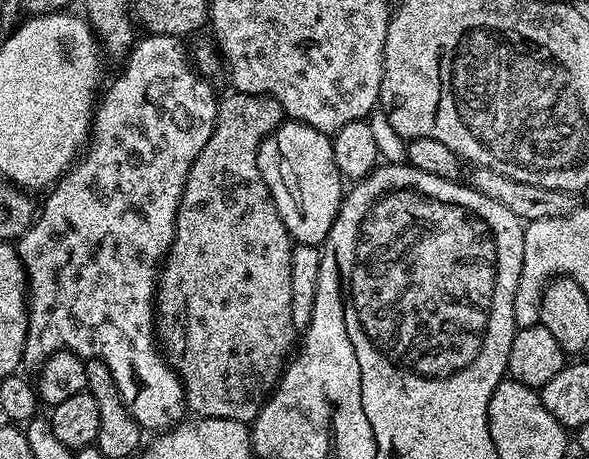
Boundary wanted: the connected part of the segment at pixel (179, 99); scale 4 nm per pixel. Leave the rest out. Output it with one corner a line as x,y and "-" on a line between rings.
144,35
136,39
133,47
126,53
127,65
123,73
111,84
107,93
102,93
96,103
95,115
91,121
91,135
85,151
67,169
67,173
56,180
53,187
46,193
47,201
41,204
37,215
31,221
31,227
19,237
17,251
23,270
27,274
27,333
23,346
23,364
38,370
54,352
72,352
75,356
83,357
84,361
100,360
109,366
113,374
115,385
125,390
125,400
133,406
136,420
159,420
159,428
166,430
175,427
185,416
185,401
183,398
183,384
170,367
157,347
157,333
155,330
155,290
159,278
159,269
171,248
175,237
175,219
179,209
179,199
187,181
189,170
201,154
205,142
215,129
215,119
219,113
220,97
215,96
212,81
199,71
193,63
189,52
183,49
184,41
178,36

